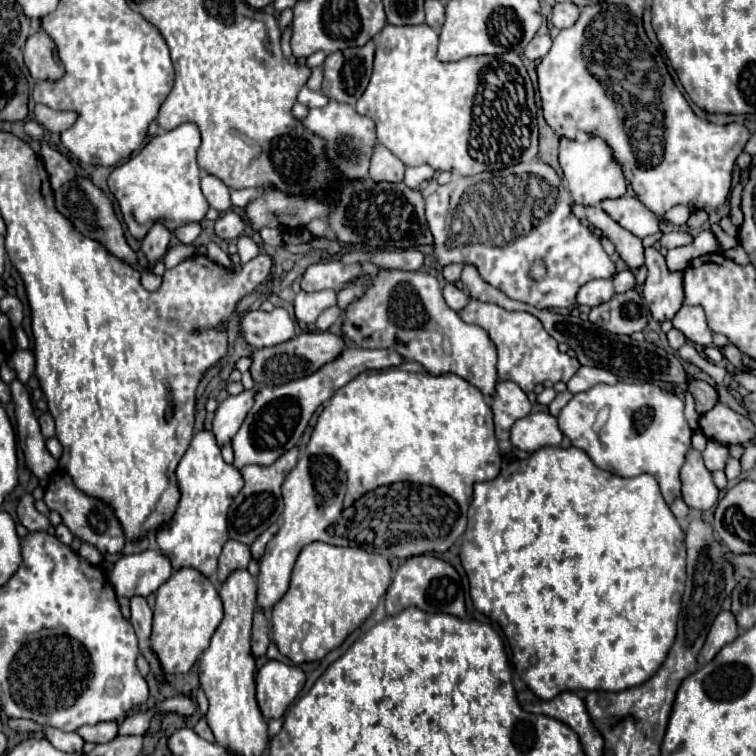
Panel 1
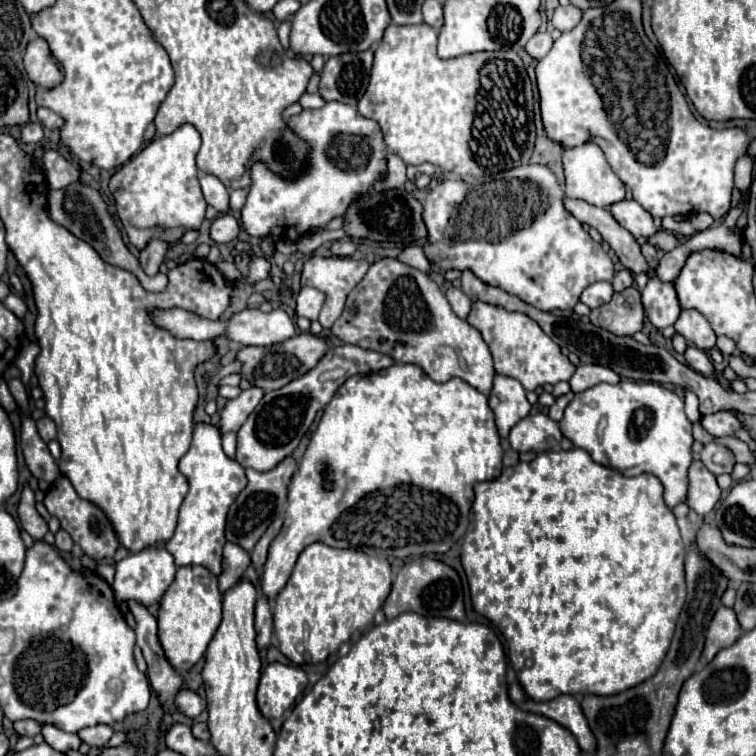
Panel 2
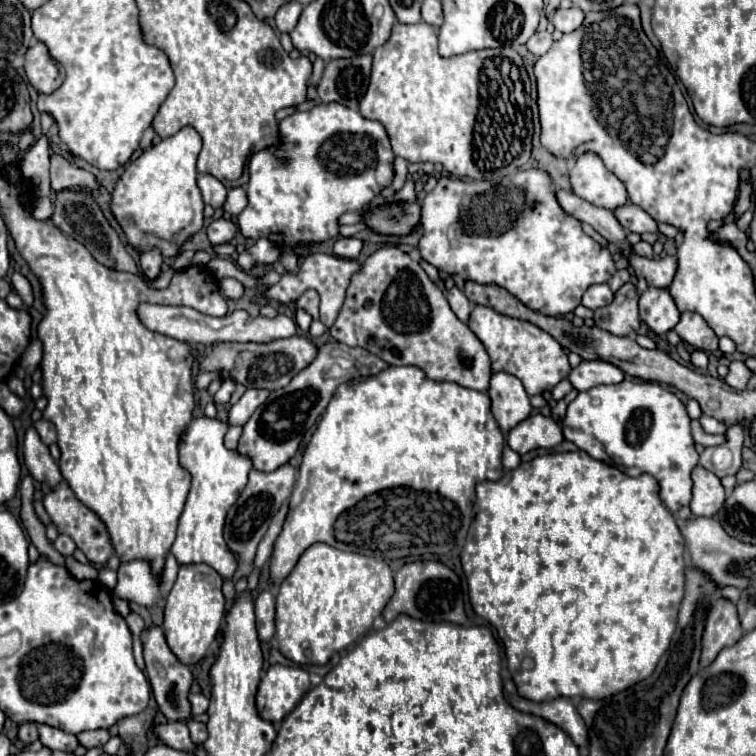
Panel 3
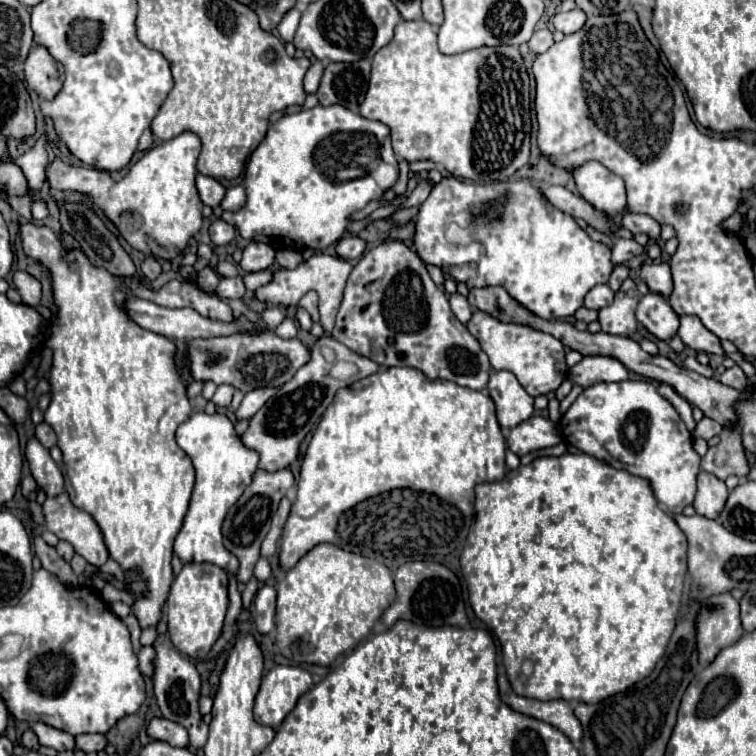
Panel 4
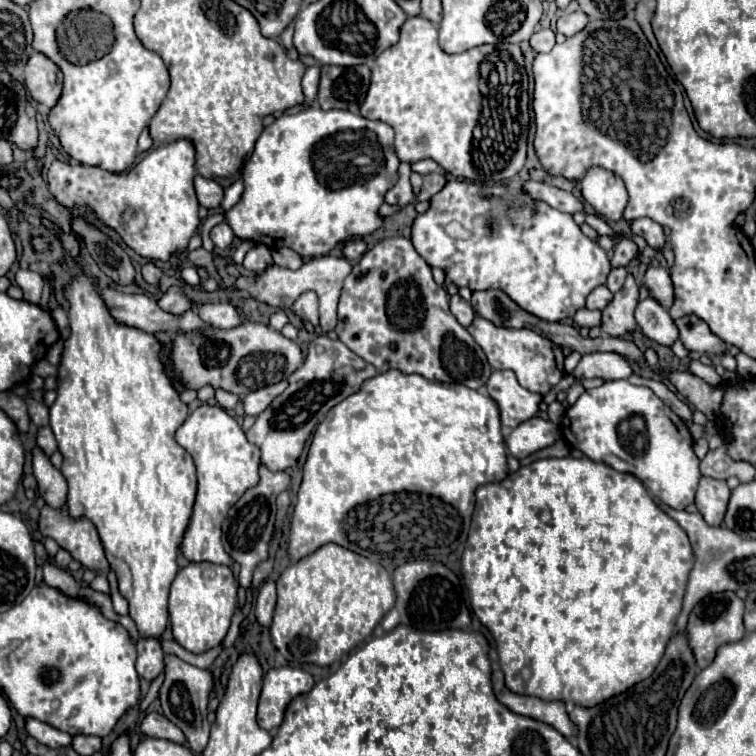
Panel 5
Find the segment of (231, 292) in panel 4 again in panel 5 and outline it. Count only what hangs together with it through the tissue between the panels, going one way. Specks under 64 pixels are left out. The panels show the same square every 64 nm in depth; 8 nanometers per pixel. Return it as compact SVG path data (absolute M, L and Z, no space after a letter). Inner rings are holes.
M318 256L318 258L304 262L300 270L288 270L288 268L280 268L280 266L272 264L260 274L244 274L238 278L238 288L250 292L250 296L256 298L258 302L266 302L266 304L270 304L274 308L282 308L282 310L290 308L292 300L296 300L302 292L314 290L320 300L320 326L324 332L328 332L328 330L334 330L334 326L336 326L336 306L338 306L340 288L342 288L344 278L350 272L352 272L350 260L334 258L334 256Z

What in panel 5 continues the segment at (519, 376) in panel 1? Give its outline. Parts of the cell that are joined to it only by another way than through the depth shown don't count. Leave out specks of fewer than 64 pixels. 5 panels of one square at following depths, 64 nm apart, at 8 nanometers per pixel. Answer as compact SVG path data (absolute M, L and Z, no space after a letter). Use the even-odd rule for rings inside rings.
M476 316L476 320L468 326L468 332L480 344L480 348L484 350L492 368L512 370L516 374L518 382L532 392L546 394L564 376L564 356L562 356L562 352L548 338L544 338L544 336L532 332L532 330L526 330L526 328L520 328L520 330L496 328L494 324L488 324L488 320Z

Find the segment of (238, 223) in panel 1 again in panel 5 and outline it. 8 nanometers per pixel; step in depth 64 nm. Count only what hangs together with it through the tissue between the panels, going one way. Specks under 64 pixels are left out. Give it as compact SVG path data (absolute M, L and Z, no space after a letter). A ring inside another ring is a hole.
M222 222L222 224L212 228L210 238L212 238L216 248L228 248L232 244L232 240L234 240L234 232L232 232L232 228L228 228L226 222Z

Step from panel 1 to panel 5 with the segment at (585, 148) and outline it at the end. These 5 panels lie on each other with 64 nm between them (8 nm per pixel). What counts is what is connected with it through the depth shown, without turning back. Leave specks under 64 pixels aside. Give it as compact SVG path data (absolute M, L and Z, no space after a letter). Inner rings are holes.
M590 168L580 186L584 200L596 210L596 214L612 222L622 218L628 204L628 192L618 176L604 168Z

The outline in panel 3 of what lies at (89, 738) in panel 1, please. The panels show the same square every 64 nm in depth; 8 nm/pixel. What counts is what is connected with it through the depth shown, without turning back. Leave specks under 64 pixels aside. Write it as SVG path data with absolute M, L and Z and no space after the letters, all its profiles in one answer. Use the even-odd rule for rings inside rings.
M90 730L90 732L80 732L78 736L78 742L84 746L84 748L102 748L108 740L110 740L110 734L108 730Z

